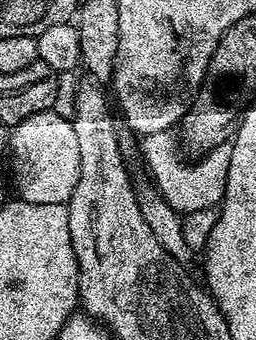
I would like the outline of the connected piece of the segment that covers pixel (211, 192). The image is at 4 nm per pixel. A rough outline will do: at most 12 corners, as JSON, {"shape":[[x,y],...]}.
{"shape":[[173,131],[144,136],[141,159],[171,209],[225,195],[229,143],[190,161]]}

